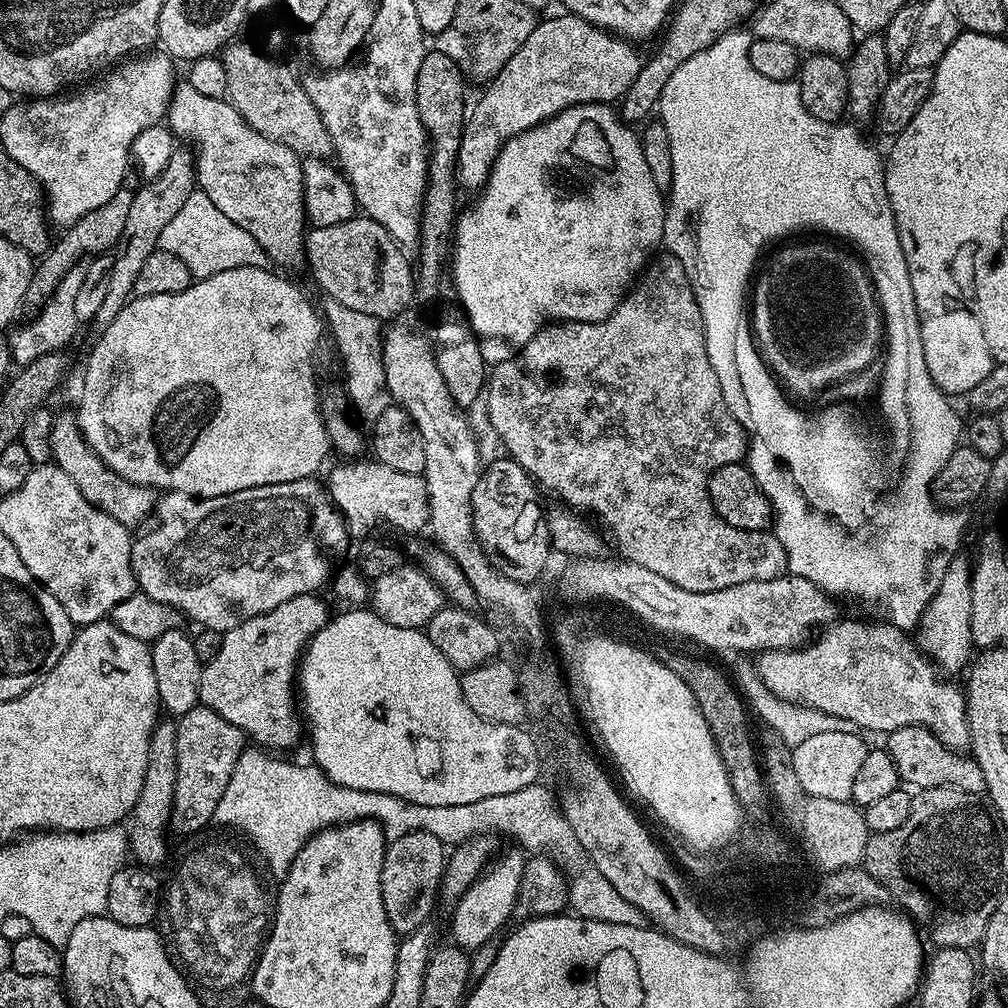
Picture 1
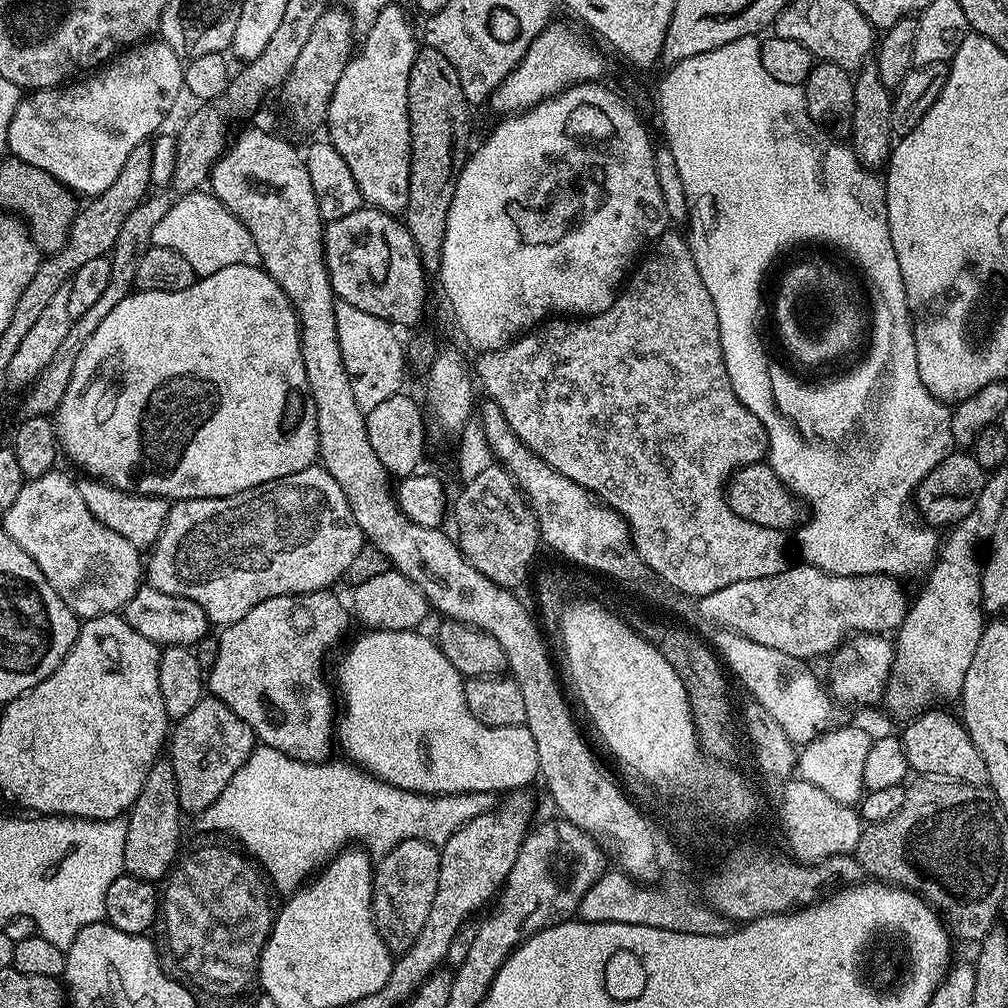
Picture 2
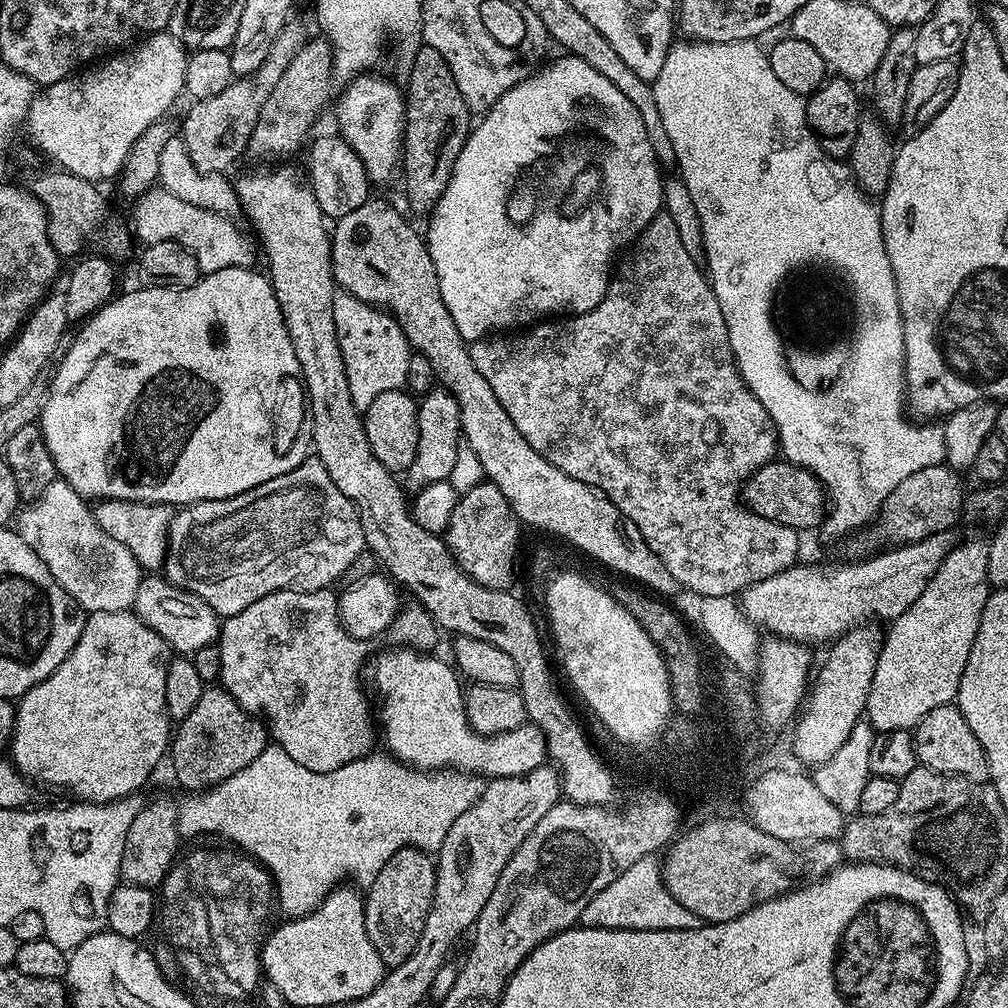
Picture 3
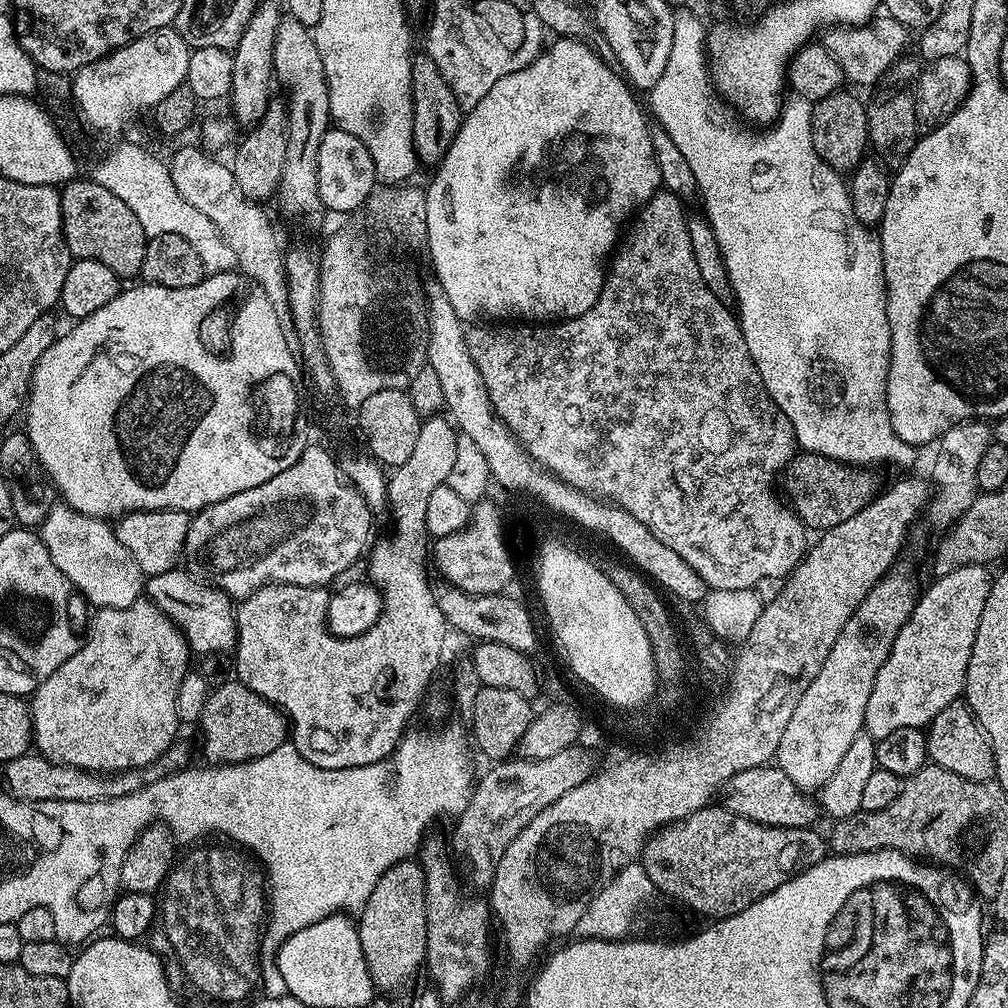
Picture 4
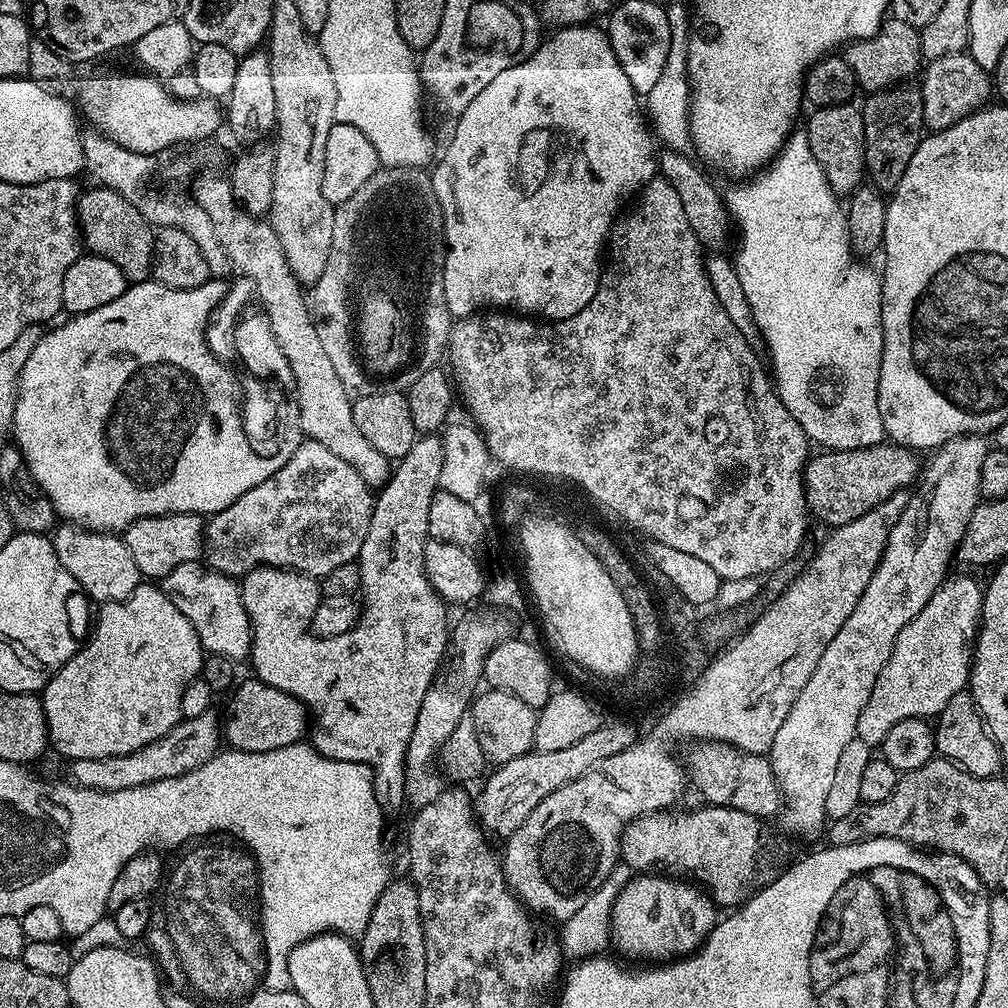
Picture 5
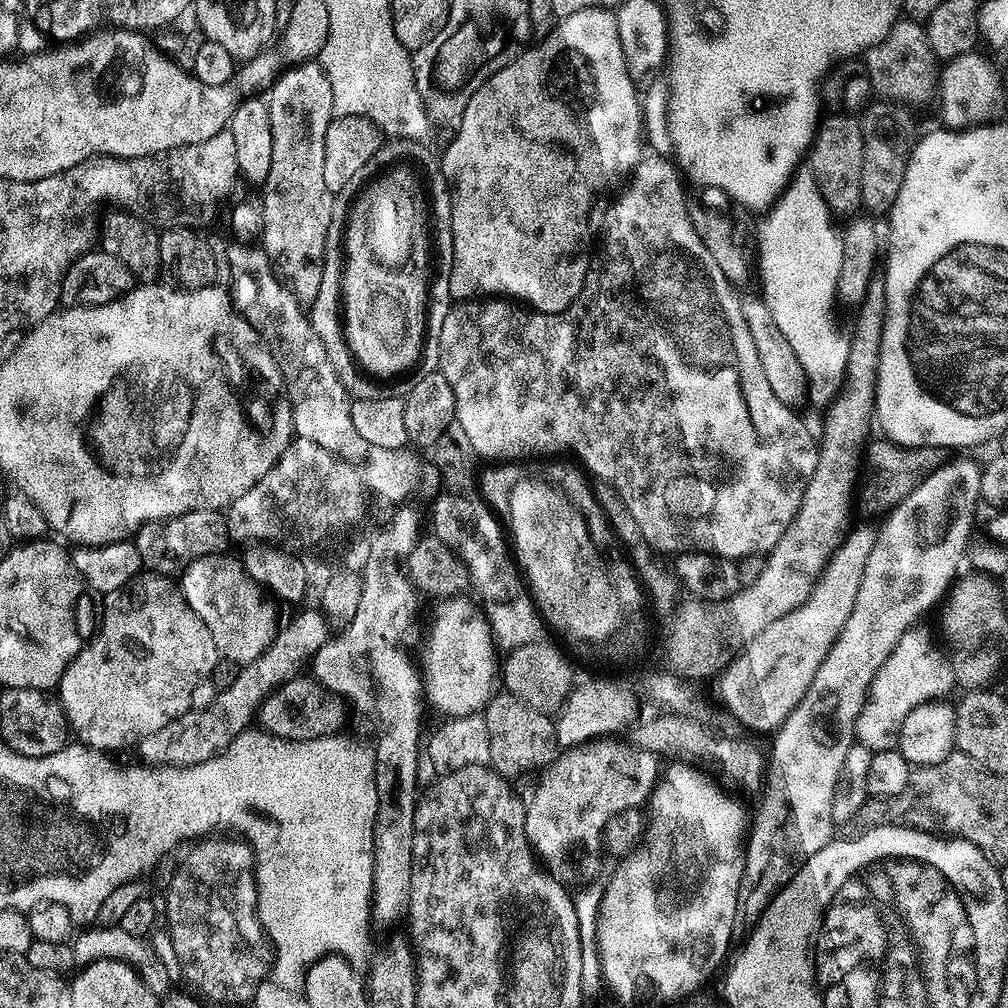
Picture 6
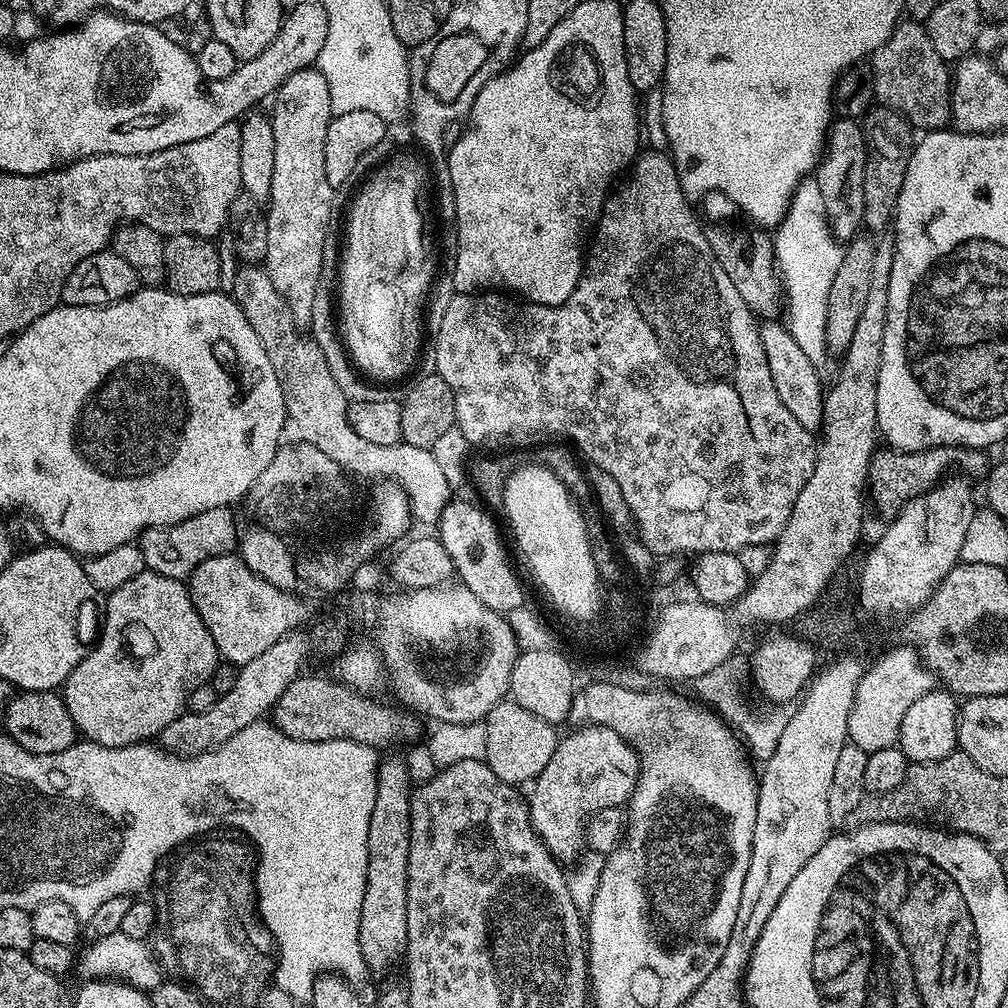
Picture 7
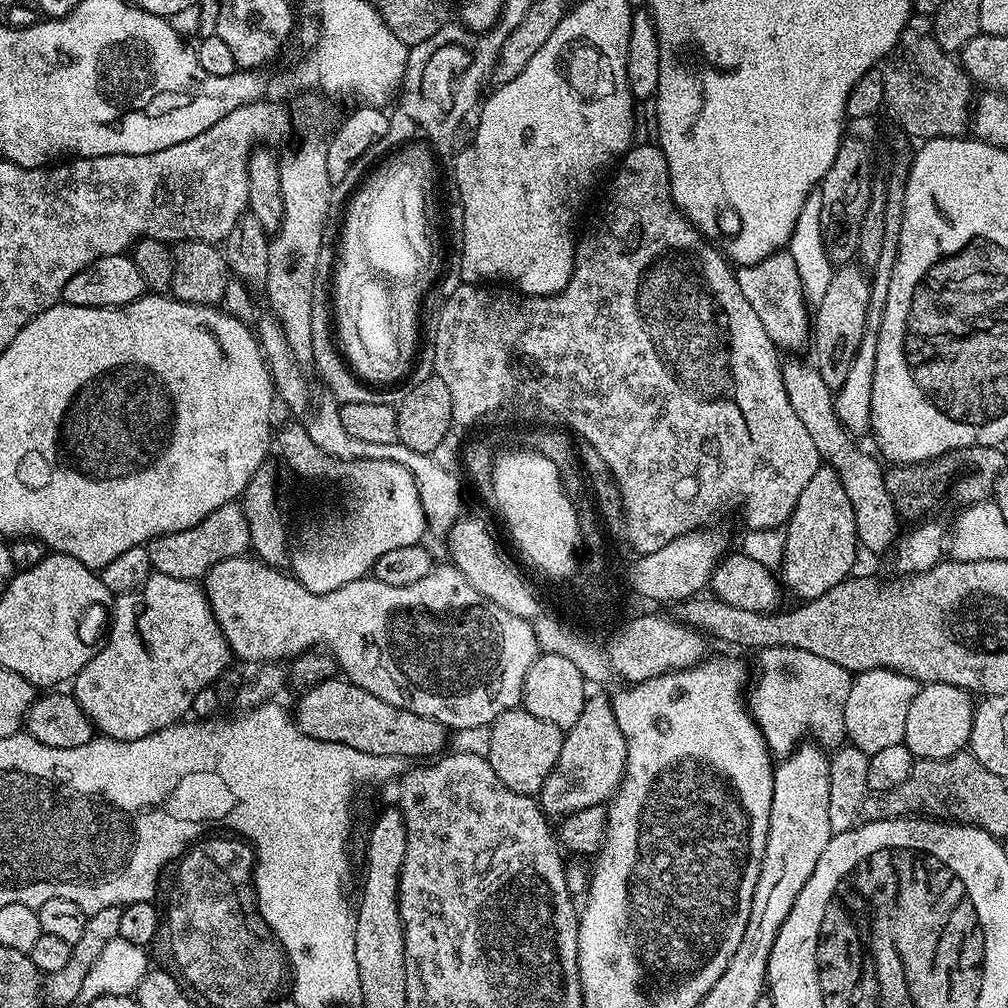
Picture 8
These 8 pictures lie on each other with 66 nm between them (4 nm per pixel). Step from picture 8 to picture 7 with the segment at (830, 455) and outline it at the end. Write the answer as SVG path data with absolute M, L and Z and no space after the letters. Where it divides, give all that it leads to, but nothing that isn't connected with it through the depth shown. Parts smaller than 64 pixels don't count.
M764 322L759 325L762 350L766 354L766 362L770 366L770 378L774 378L774 390L778 390L778 398L786 405L786 410L798 418L800 425L807 432L816 434L821 431L824 422L825 385L820 385L820 376L816 373L817 361L807 356L798 346L787 327L780 322Z

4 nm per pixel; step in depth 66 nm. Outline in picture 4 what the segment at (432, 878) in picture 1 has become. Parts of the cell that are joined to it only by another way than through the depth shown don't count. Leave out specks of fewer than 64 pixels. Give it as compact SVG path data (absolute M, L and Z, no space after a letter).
M412 858L390 866L390 870L378 878L374 890L370 890L370 898L366 898L358 913L356 929L373 985L384 992L406 987L415 978L416 971L425 967L428 955L424 867Z

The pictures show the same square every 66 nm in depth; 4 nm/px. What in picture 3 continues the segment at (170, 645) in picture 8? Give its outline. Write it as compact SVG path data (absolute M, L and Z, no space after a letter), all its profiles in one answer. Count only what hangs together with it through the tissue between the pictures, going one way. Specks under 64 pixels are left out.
M135 611L127 612L89 612L84 620L84 629L80 631L78 642L74 650L70 650L68 657L61 662L58 670L54 670L42 682L35 684L29 692L19 697L15 705L16 721L10 741L10 759L16 765L16 770L27 776L29 781L41 780L44 784L53 784L56 788L69 788L75 799L89 804L108 804L111 800L123 800L125 796L139 793L140 787L152 776L152 771L160 764L160 759L165 759L170 748L170 717L166 710L166 682L168 669L174 659L174 653L146 622L142 622Z

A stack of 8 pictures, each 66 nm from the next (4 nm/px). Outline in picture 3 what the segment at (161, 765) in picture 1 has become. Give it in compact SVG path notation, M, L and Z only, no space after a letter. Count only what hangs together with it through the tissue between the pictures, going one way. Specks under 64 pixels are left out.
M164 794L149 804L147 801L135 815L129 833L126 834L122 862L119 863L121 879L127 884L143 888L159 887L179 855L178 842L180 842L179 816L173 812L171 795Z

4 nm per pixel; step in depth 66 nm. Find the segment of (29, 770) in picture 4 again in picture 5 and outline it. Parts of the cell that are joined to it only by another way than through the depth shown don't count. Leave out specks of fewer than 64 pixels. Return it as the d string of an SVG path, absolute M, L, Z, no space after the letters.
M209 710L198 718L181 719L162 738L148 744L142 750L102 758L101 760L74 760L67 766L71 783L78 788L92 788L96 792L113 792L114 790L130 790L134 786L153 784L166 778L178 778L202 766L216 755L222 744L222 724Z

